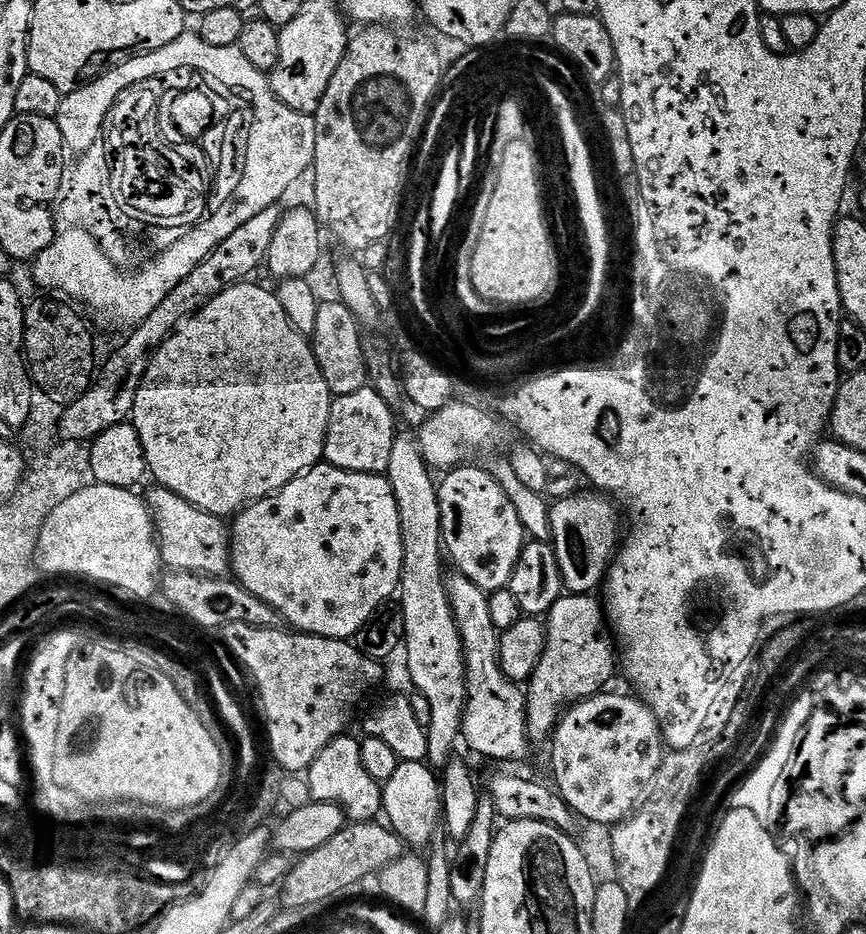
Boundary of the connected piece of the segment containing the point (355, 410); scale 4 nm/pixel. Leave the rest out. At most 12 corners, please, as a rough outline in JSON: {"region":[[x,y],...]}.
{"region":[[365,386],[326,412],[323,459],[376,474],[398,433]]}

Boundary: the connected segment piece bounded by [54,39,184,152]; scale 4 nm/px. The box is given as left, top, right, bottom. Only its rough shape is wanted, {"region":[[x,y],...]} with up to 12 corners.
{"region":[[180,40],[131,55],[54,112],[63,148],[102,140],[119,94],[184,70]]}

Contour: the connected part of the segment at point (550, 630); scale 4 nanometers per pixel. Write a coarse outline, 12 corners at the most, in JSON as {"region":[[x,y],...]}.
{"region":[[568,594],[547,613],[526,720],[551,733],[560,704],[612,676],[602,604]]}

